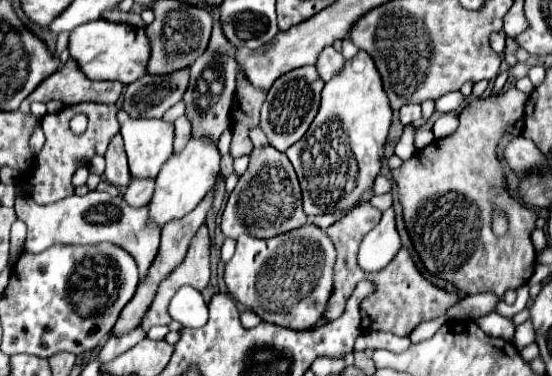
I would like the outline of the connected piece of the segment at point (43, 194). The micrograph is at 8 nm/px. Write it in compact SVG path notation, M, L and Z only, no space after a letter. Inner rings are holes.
M79 103L71 109L63 109L53 115L43 117L43 131L45 131L45 145L35 155L31 169L23 175L23 183L31 185L31 197L39 205L55 203L63 197L69 197L75 189L71 185L71 177L79 167L89 165L95 155L105 155L111 139L119 133L117 123L117 105L97 105L97 103ZM75 113L85 113L89 119L89 127L81 137L75 137L69 129L69 121Z

